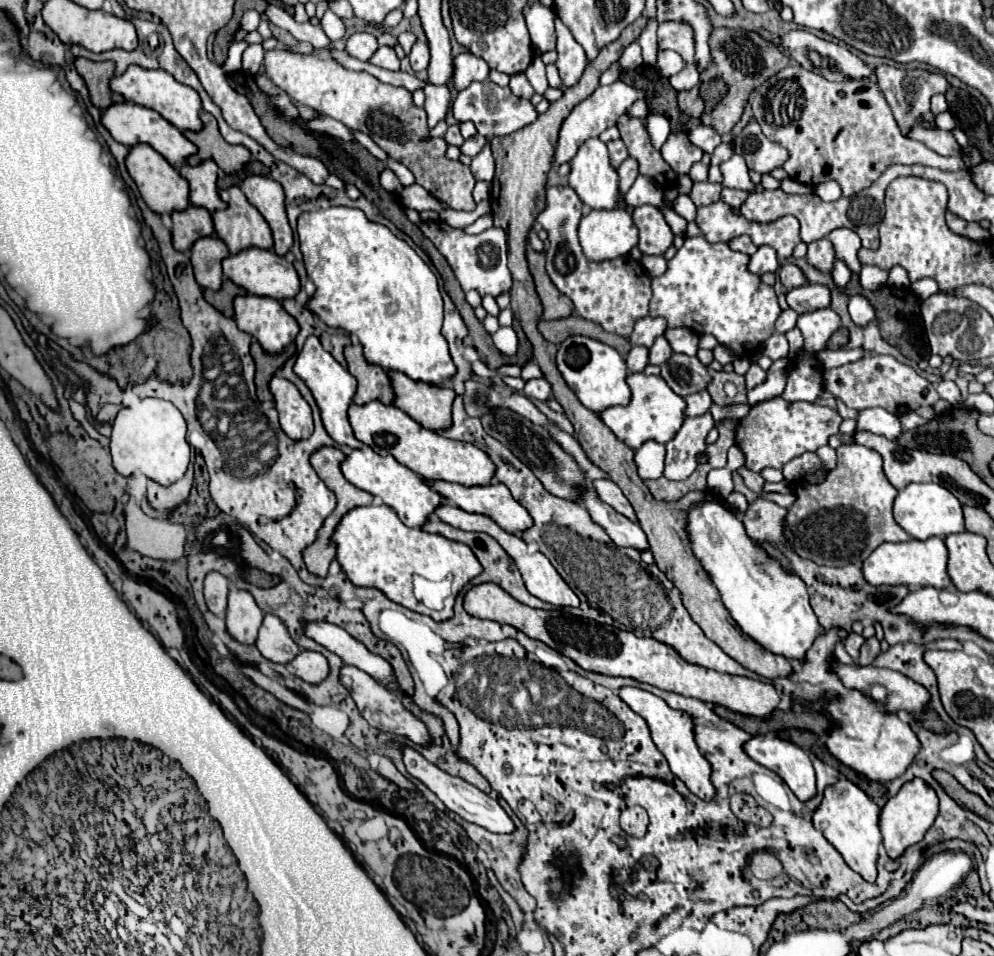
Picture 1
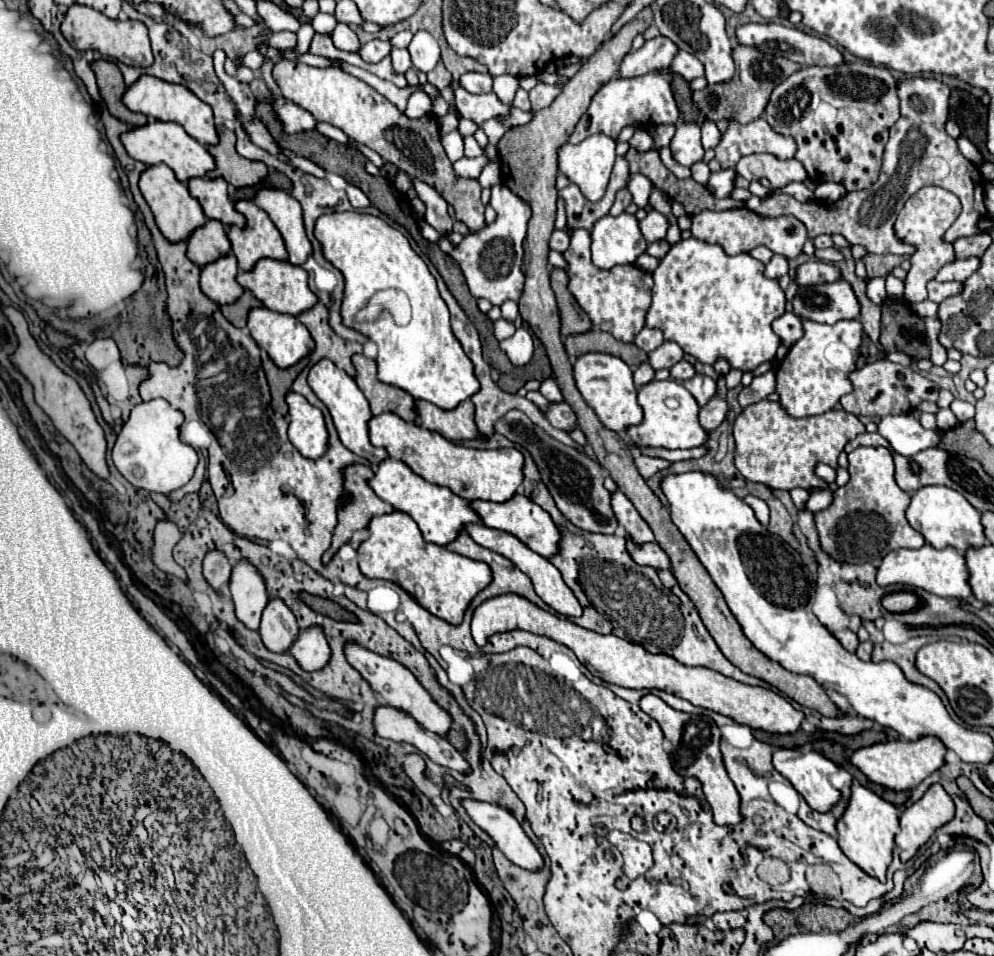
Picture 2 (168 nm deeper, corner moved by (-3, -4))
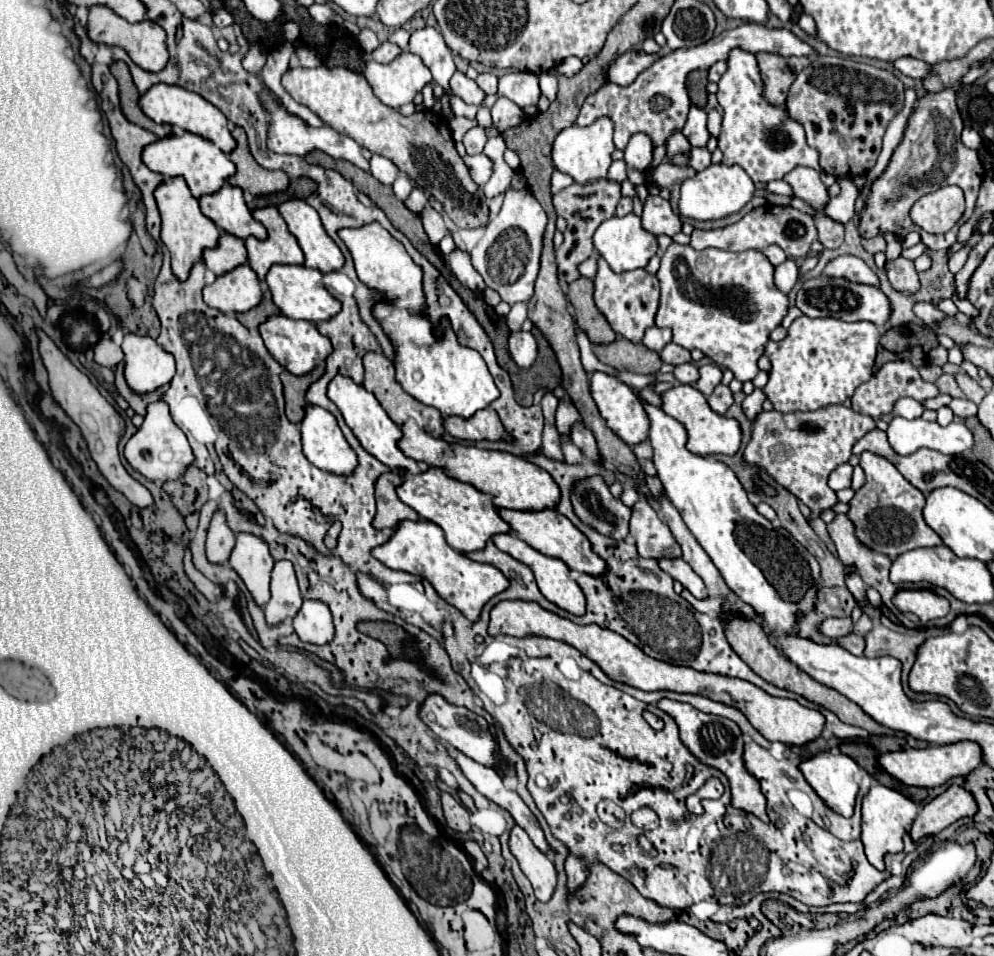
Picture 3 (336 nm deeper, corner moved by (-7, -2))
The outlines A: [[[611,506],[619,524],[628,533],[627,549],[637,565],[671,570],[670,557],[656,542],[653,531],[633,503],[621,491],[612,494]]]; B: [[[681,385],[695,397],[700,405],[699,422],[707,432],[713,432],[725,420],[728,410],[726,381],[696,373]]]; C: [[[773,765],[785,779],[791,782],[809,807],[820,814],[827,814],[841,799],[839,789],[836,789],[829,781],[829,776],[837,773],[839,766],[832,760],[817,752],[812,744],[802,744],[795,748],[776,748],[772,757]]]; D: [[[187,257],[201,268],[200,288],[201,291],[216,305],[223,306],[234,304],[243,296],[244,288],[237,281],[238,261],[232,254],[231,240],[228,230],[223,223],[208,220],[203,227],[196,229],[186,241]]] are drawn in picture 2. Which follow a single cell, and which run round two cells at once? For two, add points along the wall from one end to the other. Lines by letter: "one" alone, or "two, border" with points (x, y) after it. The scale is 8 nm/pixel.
A: two, border (629, 535), (630, 540), (640, 546), (651, 541), (655, 542)
B: two, border (716, 381), (714, 393), (700, 407)
C: one
D: two, border (231, 254), (221, 256), (201, 268)

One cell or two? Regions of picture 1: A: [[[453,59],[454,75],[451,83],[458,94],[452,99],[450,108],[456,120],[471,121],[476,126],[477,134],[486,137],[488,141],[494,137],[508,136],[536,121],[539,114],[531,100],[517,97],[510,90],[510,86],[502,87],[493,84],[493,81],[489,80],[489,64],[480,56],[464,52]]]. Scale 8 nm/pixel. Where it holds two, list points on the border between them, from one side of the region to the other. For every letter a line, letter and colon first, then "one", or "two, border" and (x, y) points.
A: two, border (488, 80), (475, 80), (458, 92)

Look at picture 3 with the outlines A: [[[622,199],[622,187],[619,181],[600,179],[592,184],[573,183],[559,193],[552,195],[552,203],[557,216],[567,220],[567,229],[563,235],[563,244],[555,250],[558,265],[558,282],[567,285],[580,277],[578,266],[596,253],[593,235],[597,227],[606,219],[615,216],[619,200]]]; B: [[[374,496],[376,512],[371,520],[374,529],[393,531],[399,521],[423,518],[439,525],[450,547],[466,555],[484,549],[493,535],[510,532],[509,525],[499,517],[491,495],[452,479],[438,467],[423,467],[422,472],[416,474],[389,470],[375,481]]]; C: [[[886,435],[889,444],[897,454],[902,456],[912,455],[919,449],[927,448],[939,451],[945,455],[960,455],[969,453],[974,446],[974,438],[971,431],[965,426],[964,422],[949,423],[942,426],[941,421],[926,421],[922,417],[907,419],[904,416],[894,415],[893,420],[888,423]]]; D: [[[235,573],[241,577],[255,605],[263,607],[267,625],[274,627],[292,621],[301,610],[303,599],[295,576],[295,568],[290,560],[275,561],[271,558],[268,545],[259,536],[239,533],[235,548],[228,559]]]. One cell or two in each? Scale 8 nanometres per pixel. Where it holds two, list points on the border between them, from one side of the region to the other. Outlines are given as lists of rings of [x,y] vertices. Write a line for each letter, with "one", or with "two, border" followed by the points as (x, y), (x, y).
A: one
B: two, border (401, 473), (402, 480), (395, 488), (395, 492), (398, 498), (410, 506), (419, 518)
C: one
D: two, border (275, 561), (270, 572), (270, 595), (263, 608)

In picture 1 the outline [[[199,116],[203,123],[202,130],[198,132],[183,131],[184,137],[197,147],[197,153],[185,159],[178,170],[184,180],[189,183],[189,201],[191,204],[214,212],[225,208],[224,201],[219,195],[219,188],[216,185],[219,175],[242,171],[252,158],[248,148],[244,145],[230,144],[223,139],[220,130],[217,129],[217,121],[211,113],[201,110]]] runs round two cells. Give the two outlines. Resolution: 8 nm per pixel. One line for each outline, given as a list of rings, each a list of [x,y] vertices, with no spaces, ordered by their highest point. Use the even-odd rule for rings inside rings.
[[[201,110],[199,116],[203,123],[202,130],[183,131],[184,137],[197,147],[197,153],[185,159],[184,163],[195,166],[201,161],[212,159],[222,174],[242,171],[252,159],[248,148],[240,144],[230,144],[224,140],[220,130],[217,129],[217,121],[211,113]]]
[[[206,159],[195,166],[182,163],[178,170],[189,183],[189,201],[192,205],[204,207],[211,212],[225,208],[216,185],[221,173],[214,160]]]

